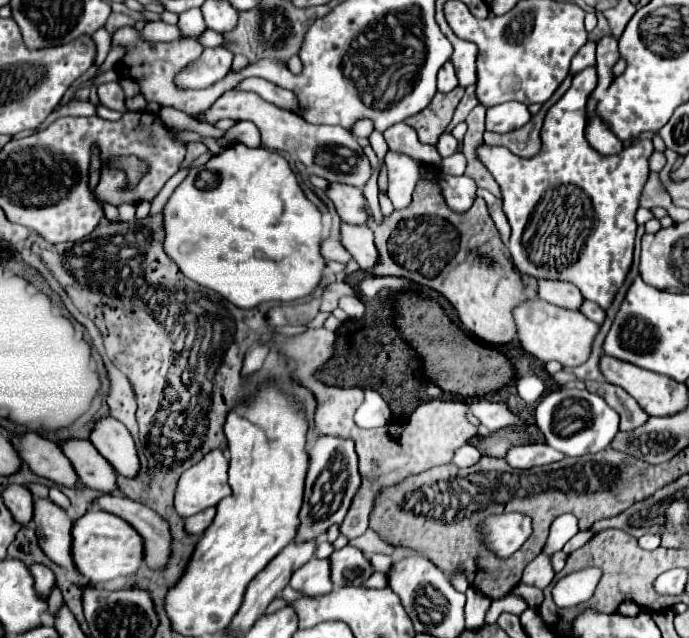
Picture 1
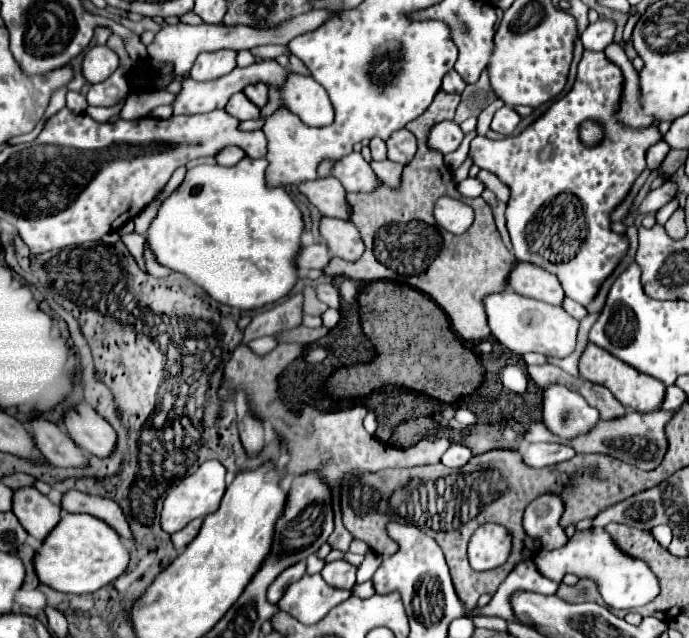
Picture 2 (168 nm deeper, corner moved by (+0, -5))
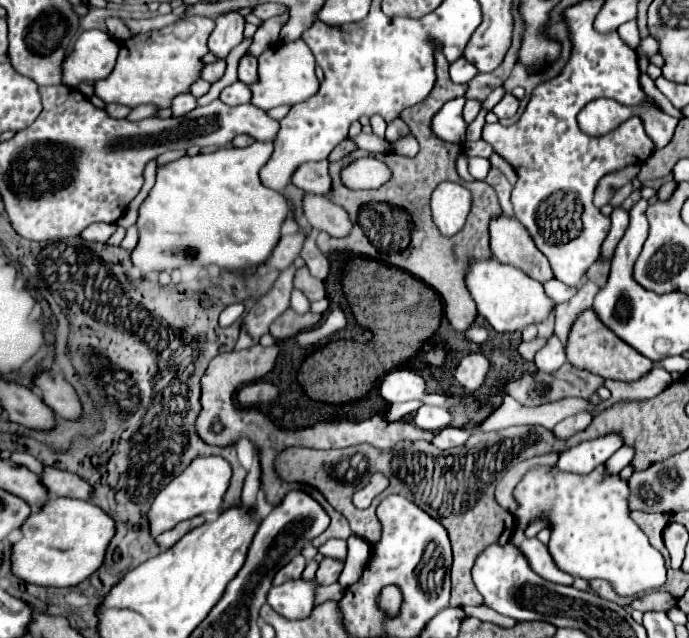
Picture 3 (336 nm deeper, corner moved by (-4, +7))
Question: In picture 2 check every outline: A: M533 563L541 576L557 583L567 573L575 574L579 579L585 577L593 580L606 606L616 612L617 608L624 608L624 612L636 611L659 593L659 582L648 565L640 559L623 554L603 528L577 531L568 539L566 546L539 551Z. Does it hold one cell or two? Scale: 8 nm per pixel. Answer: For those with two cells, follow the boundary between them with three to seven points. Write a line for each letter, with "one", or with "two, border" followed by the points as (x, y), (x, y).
A: one

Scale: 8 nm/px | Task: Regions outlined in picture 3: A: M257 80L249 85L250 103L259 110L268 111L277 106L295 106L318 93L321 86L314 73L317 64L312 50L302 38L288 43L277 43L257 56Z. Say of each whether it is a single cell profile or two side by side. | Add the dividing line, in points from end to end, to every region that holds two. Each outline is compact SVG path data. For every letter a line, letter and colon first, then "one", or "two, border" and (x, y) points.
A: one

